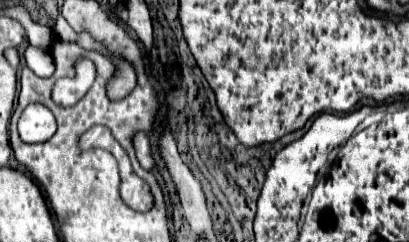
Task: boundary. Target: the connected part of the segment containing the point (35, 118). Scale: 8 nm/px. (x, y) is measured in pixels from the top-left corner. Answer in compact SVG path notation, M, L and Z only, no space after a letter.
M28 104L18 120L18 134L28 142L44 142L56 132L56 120L42 104Z

